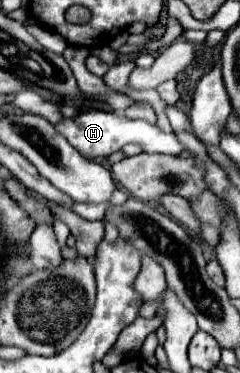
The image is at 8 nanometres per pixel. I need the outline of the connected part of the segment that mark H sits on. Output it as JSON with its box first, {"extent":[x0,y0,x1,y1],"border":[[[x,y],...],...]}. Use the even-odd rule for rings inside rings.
{"extent":[56,110,186,158],"border":[[[110,110],[80,112],[74,120],[64,118],[60,124],[56,124],[56,130],[64,138],[68,138],[68,142],[84,158],[106,158],[108,154],[120,150],[126,144],[138,144],[138,146],[142,146],[144,152],[162,152],[162,154],[182,154],[186,150],[174,134],[166,134],[158,126],[154,126],[146,120],[130,120],[122,112],[110,112]]]}

